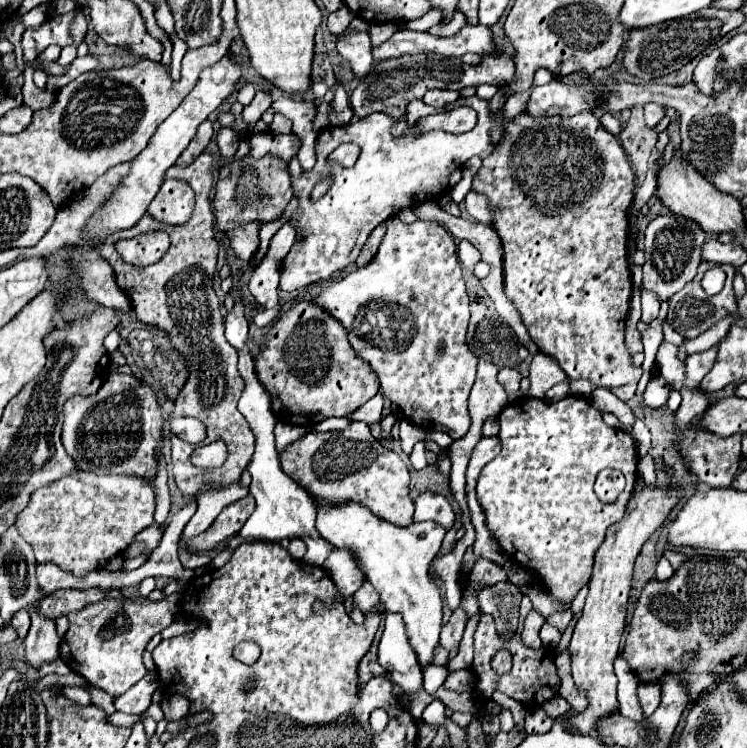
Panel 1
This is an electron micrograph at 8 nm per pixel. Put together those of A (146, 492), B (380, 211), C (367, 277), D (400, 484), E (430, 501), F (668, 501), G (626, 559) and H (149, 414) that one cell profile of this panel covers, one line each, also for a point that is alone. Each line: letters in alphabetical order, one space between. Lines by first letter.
A
B
C
D
E
F G
H

